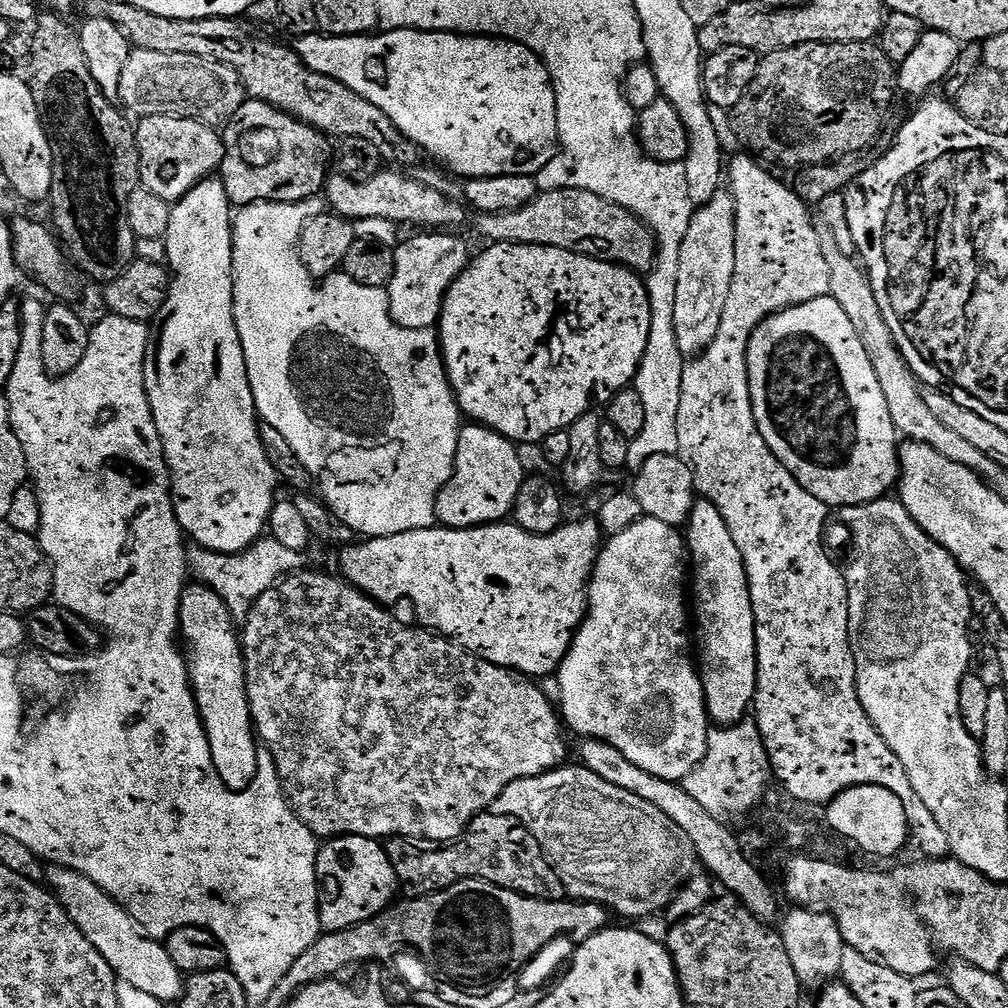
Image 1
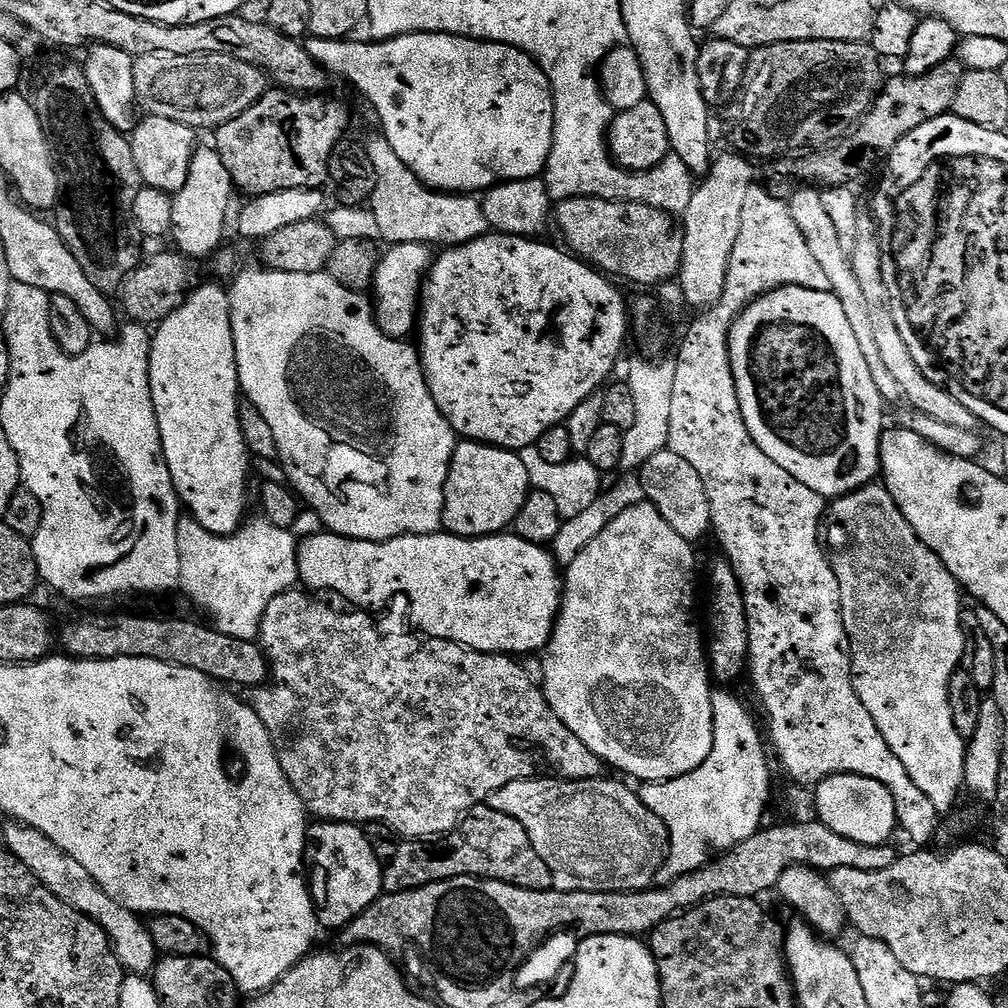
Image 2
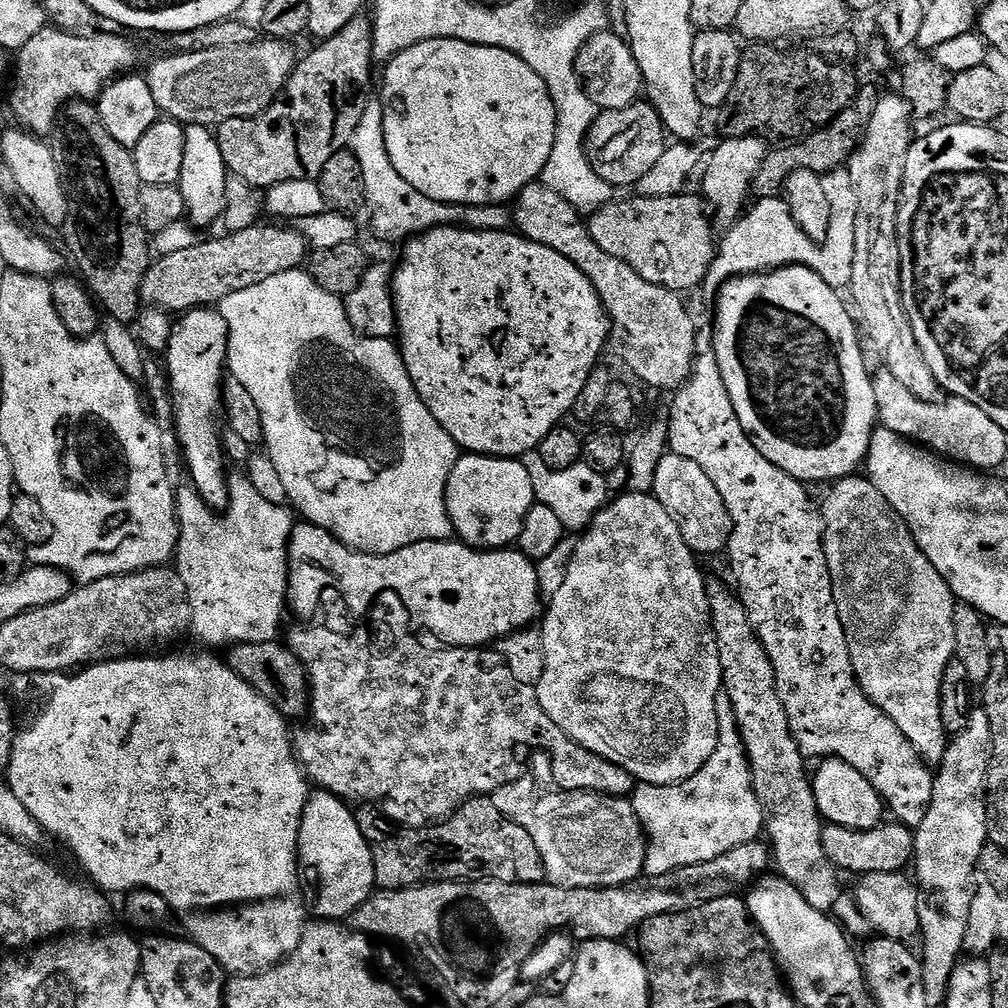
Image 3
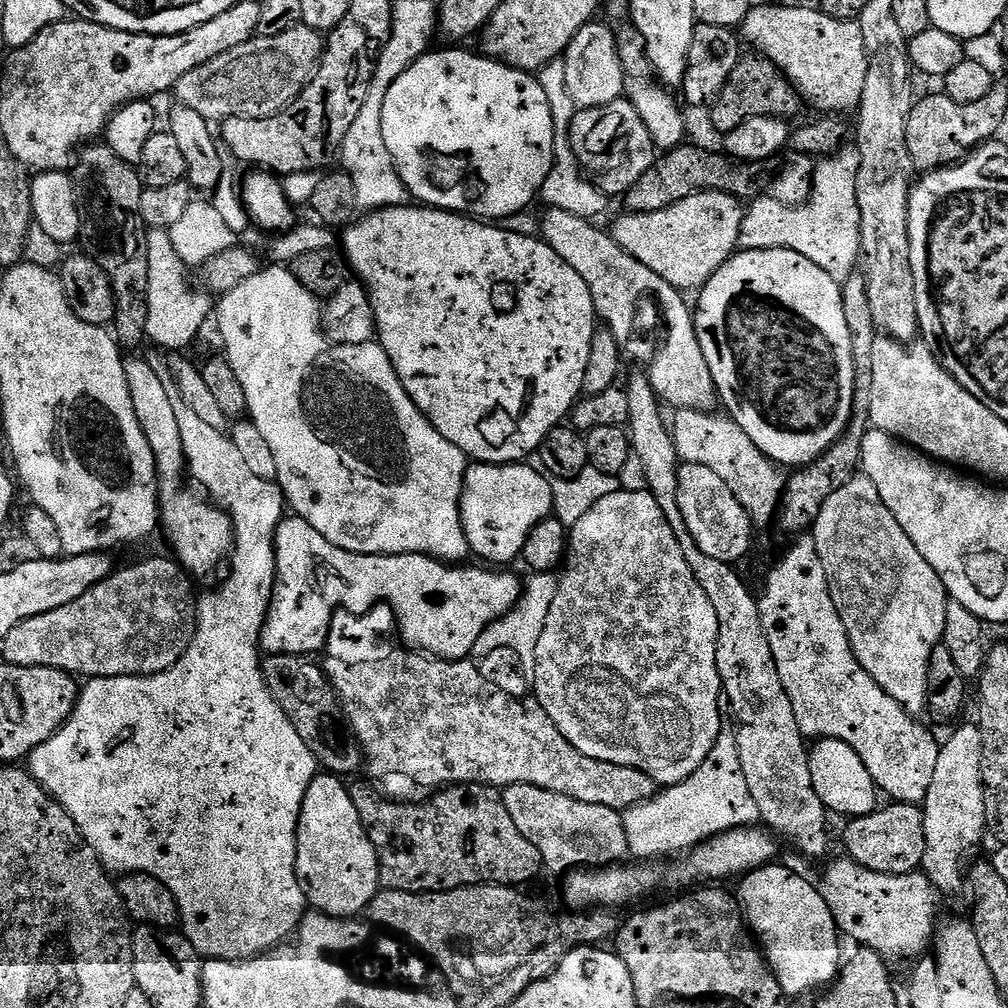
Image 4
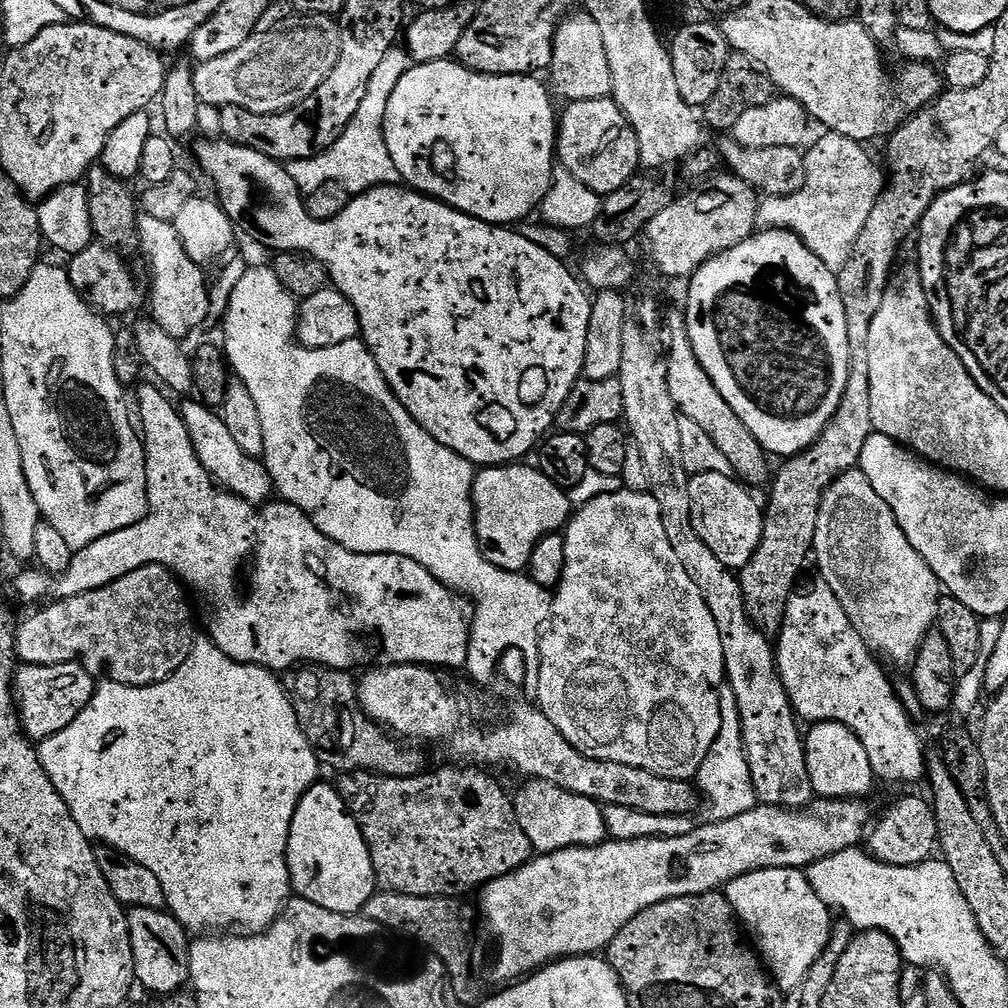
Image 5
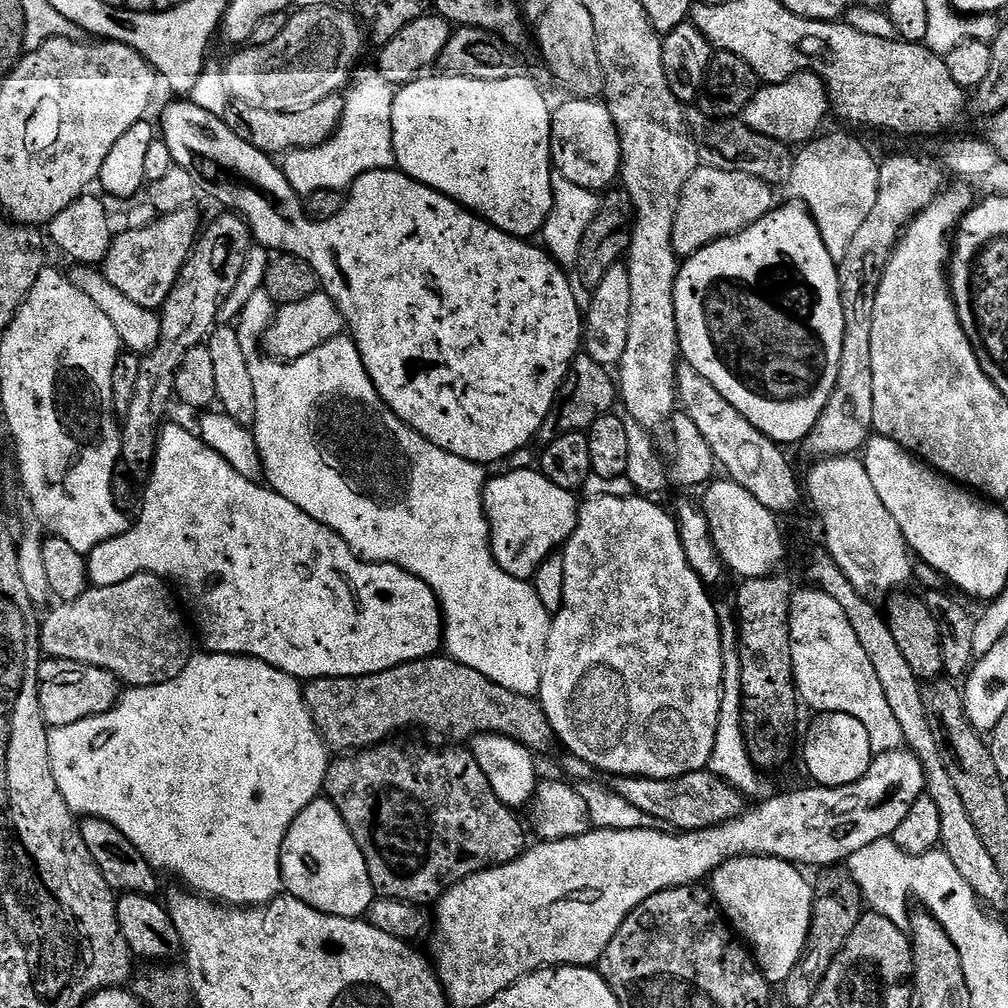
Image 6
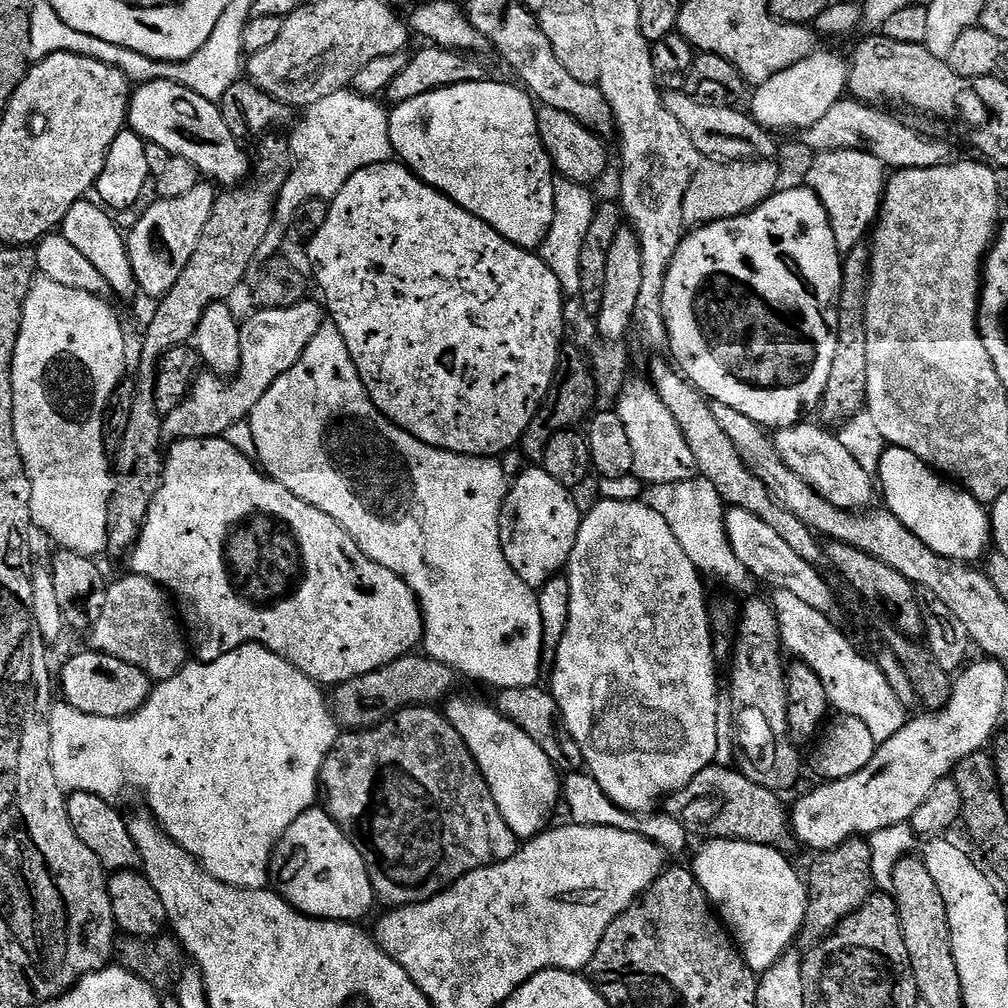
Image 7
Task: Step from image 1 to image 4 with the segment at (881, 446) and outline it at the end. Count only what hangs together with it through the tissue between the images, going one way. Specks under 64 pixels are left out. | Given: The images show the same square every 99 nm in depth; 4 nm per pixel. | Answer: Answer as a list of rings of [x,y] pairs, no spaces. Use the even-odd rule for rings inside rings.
[[[740,250],[729,258],[723,266],[715,272],[704,287],[699,289],[700,309],[695,309],[696,333],[698,334],[698,346],[702,346],[702,354],[706,354],[706,366],[710,366],[710,374],[714,374],[714,386],[716,387],[716,395],[721,405],[725,404],[727,415],[736,425],[746,433],[750,438],[750,442],[754,442],[754,446],[758,446],[758,450],[763,456],[767,456],[773,464],[777,466],[785,466],[789,464],[789,469],[795,470],[803,468],[806,464],[812,464],[819,458],[822,453],[828,451],[837,440],[843,436],[844,431],[848,429],[848,423],[852,420],[852,407],[854,406],[854,394],[856,393],[856,371],[854,370],[854,354],[852,353],[852,335],[850,334],[850,326],[846,326],[846,310],[842,310],[842,294],[840,293],[841,285],[836,283],[834,278],[830,278],[830,274],[826,274],[826,270],[822,270],[822,266],[818,266],[814,262],[810,262],[810,258],[806,258],[802,254],[798,254],[794,250]]]

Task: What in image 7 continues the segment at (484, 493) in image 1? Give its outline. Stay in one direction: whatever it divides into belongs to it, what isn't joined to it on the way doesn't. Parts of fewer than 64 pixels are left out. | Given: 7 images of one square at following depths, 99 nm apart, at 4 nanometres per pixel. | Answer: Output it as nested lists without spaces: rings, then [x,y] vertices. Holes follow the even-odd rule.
[[[528,466],[511,481],[500,511],[500,541],[510,570],[514,570],[526,586],[538,590],[567,569],[582,519],[582,508],[572,496],[575,496],[573,489],[554,482],[542,466]]]

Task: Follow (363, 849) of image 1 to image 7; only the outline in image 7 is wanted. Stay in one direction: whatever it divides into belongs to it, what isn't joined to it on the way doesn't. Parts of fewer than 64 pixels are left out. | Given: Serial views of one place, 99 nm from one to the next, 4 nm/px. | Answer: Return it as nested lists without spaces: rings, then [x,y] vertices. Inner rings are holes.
[[[320,806],[302,813],[294,826],[282,834],[272,851],[270,880],[291,908],[319,920],[360,922],[377,903],[362,854]]]

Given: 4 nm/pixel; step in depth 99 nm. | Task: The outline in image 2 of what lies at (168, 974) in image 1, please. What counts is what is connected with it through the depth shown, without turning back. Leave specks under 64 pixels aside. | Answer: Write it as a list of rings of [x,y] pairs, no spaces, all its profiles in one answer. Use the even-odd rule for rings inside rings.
[[[8,822],[4,828],[2,842],[9,852],[16,855],[18,862],[22,862],[22,866],[26,866],[26,870],[30,870],[34,877],[38,878],[46,890],[57,895],[74,911],[80,911],[82,915],[88,916],[105,931],[112,954],[120,960],[125,973],[144,978],[155,969],[158,953],[154,938],[148,933],[148,924],[137,913],[126,910],[126,906],[114,902],[114,898],[110,898],[110,894],[106,894],[106,890],[102,890],[102,886],[98,886],[94,878],[90,878],[90,873],[75,858],[70,858],[70,854],[54,846],[54,842],[46,838],[46,834],[19,822]]]

